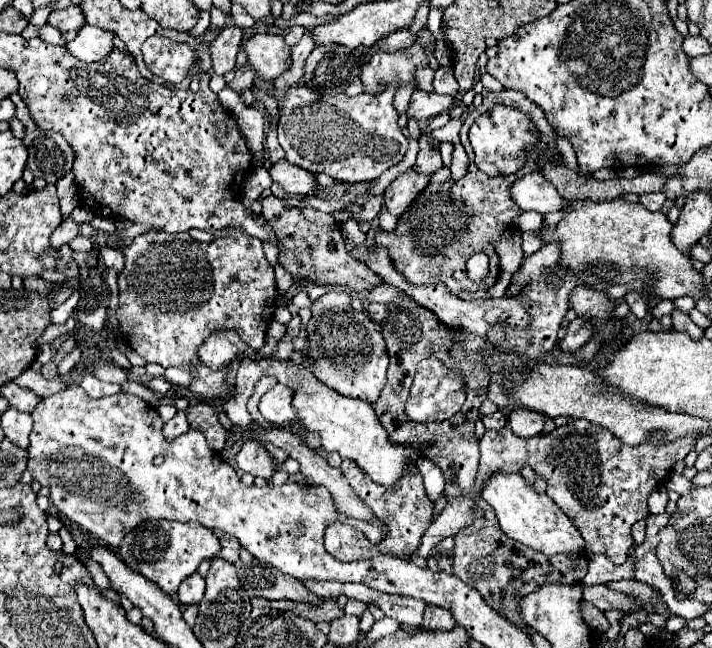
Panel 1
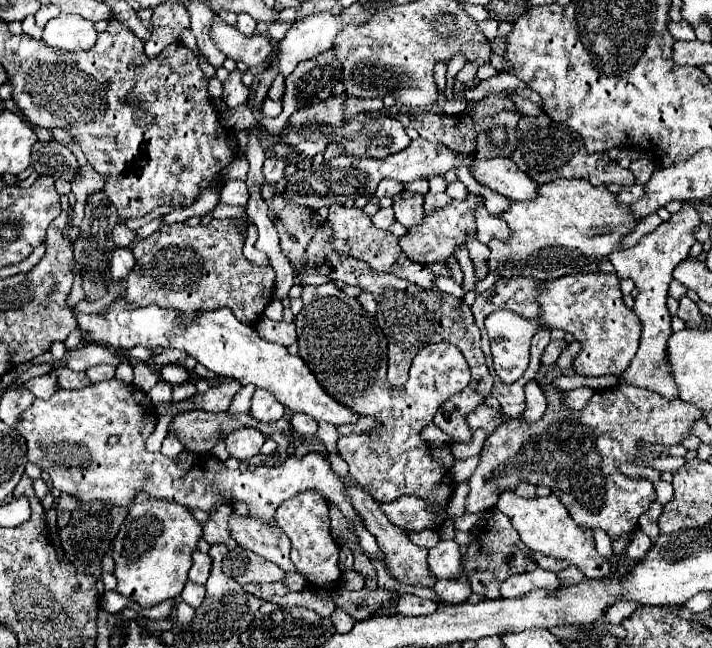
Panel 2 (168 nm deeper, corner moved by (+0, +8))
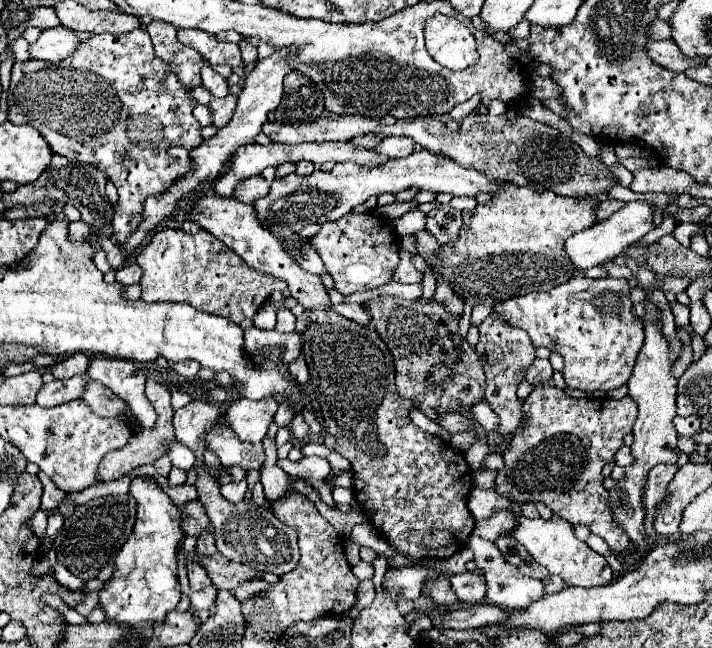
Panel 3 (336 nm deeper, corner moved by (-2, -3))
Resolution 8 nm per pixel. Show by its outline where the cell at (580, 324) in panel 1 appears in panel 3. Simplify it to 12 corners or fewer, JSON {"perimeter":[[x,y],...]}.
{"perimeter":[[537,358],[527,372],[533,386],[549,382],[553,366]]}

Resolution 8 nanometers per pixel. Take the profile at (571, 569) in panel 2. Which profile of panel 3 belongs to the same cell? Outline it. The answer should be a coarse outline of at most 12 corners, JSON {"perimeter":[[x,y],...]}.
{"perimeter":[[559,576],[543,578],[547,594],[561,592],[567,586]]}

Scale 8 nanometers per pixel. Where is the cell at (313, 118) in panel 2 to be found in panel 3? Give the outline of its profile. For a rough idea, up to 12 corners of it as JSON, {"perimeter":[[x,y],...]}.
{"perimeter":[[405,136],[383,138],[373,152],[405,158],[413,152],[413,140]]}

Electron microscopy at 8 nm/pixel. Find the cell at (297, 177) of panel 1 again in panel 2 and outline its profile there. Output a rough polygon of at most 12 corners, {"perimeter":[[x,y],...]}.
{"perimeter":[[267,157],[265,181],[277,183],[285,177],[287,159]]}

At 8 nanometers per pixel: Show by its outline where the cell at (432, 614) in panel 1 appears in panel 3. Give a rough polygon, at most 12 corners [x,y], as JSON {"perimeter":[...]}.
{"perimeter":[[481,574],[449,578],[457,600],[479,604],[485,598]]}

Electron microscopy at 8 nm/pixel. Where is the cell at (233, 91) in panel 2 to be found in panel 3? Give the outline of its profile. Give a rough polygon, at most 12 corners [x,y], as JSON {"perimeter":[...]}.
{"perimeter":[[237,96],[213,98],[213,126],[223,128],[235,112]]}

